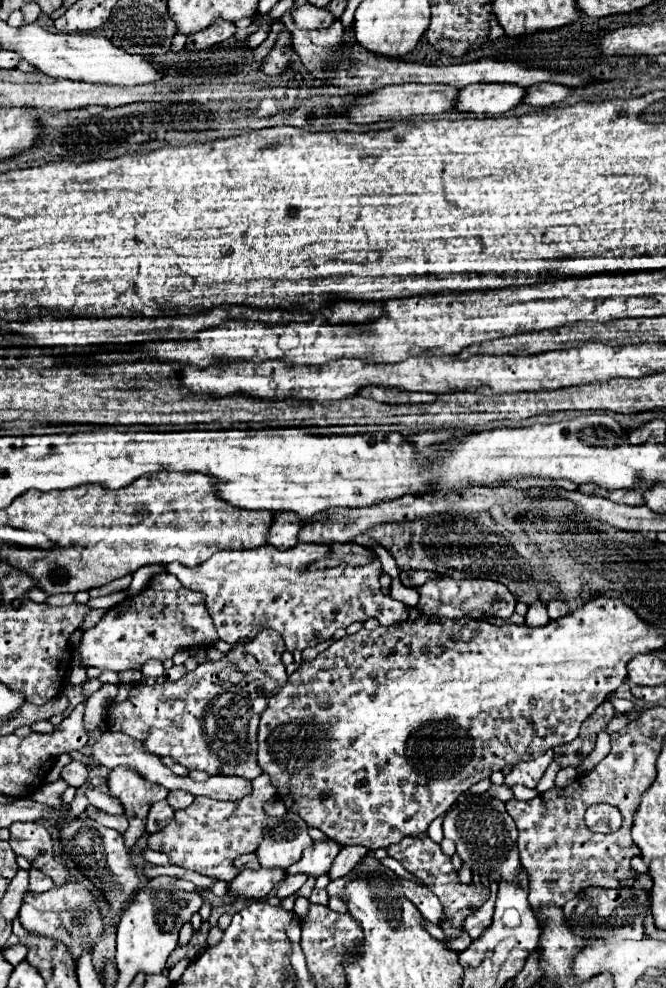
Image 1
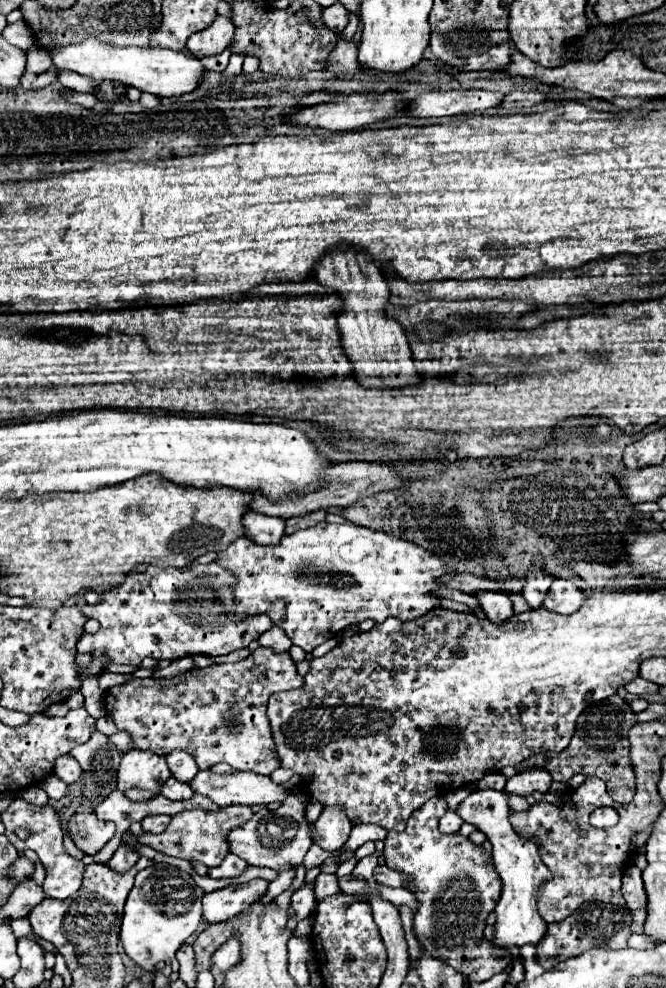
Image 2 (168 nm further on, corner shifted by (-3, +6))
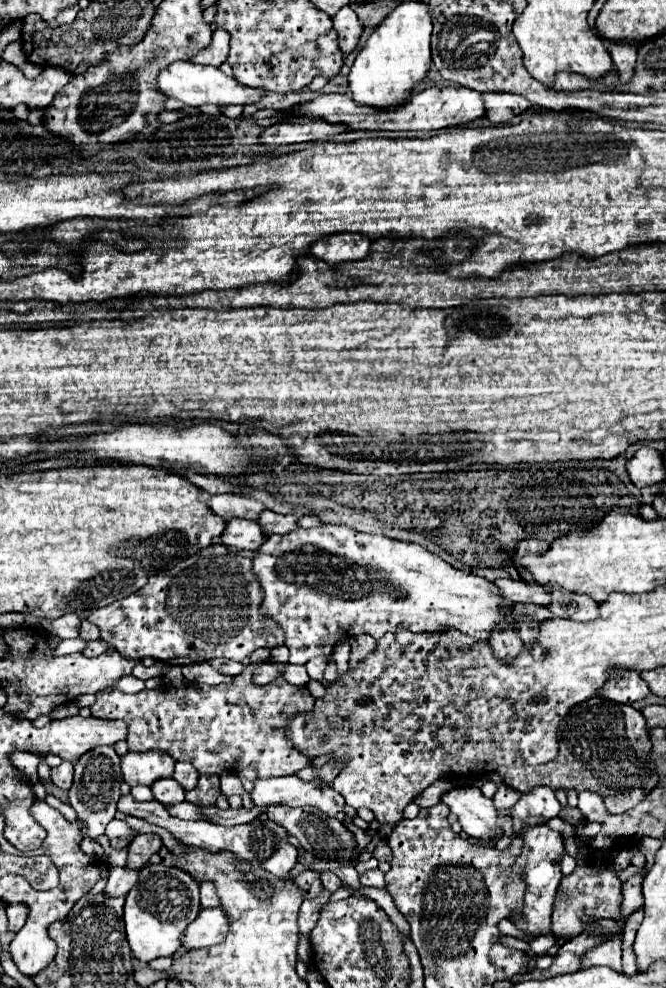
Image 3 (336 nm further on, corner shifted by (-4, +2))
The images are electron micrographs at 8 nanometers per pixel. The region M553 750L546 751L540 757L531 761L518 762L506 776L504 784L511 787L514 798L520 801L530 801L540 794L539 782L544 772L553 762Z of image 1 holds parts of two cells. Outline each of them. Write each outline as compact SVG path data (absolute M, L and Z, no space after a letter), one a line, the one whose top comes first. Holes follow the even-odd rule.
M553 750L546 751L540 757L531 761L518 762L506 776L504 784L508 787L515 785L525 785L529 789L538 789L539 782L544 776L544 772L553 762Z
M515 785L514 787L511 787L511 789L512 793L514 793L514 798L520 801L530 801L530 799L533 799L540 794L539 789L529 789L528 787L525 787L525 785Z

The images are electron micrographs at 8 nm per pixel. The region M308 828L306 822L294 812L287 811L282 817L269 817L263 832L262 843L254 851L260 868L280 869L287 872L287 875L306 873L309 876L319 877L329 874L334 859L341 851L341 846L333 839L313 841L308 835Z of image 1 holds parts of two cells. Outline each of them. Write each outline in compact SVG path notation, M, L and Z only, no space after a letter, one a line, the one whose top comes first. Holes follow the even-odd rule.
M287 811L282 817L269 817L263 832L262 843L254 851L260 868L280 869L287 872L290 866L298 863L303 851L315 843L308 835L308 828L306 822L294 812Z
M333 839L315 842L303 851L298 863L290 866L287 875L306 873L309 876L319 877L329 874L334 859L336 859L340 851L341 846Z

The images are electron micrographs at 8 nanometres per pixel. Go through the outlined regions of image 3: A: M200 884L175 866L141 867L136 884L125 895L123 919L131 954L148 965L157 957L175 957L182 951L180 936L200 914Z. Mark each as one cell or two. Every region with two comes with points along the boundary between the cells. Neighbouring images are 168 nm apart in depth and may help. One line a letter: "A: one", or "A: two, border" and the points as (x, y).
A: one

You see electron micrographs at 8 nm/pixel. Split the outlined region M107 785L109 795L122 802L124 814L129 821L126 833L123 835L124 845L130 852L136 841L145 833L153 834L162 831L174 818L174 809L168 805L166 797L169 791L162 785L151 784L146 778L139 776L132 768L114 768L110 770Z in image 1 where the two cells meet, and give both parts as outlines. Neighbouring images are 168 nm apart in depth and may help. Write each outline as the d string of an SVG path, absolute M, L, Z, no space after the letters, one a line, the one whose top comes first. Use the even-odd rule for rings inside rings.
M132 768L111 769L107 777L109 795L122 802L124 814L130 823L123 835L124 845L130 852L136 841L146 832L150 808L157 801L166 800L169 791L162 785L151 784Z
M168 800L157 801L152 805L147 815L146 834L153 834L162 831L171 823L174 818L174 809L168 805Z

